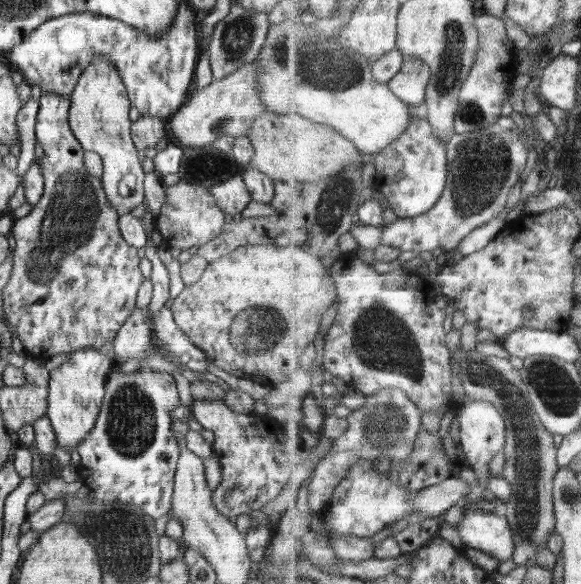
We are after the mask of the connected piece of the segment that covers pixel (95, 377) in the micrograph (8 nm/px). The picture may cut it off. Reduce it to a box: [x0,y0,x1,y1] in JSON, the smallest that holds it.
[46,348,115,453]

